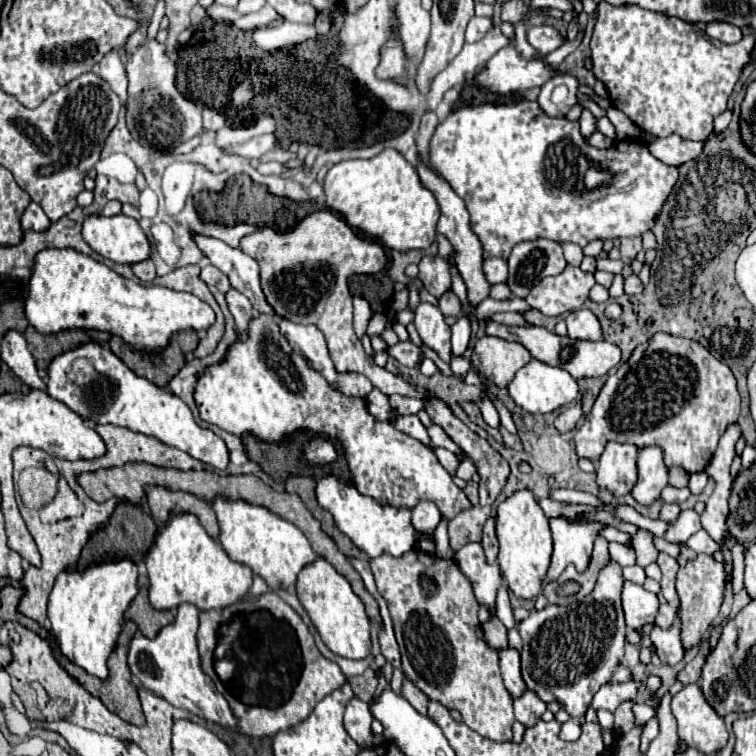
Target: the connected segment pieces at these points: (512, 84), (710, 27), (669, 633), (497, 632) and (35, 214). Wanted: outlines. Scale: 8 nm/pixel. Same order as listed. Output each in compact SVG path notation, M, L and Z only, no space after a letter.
M515 46L501 48L479 72L477 82L479 86L497 92L525 92L533 86L543 86L549 78L559 76L559 70L553 70L543 56L535 56L525 60Z
M707 22L707 36L711 36L711 38L717 38L717 40L721 40L721 42L735 42L737 38L737 30L739 28L733 28L733 24L729 24L729 22Z
M677 624L671 626L669 630L661 630L659 626L655 626L651 630L649 638L651 638L653 646L657 648L657 654L663 664L677 664L683 658L685 650L679 640L679 626Z
M493 618L487 624L483 624L483 632L485 632L485 642L493 650L499 650L499 648L505 646L505 642L507 642L507 628L497 618Z
M31 202L25 208L23 216L21 216L21 226L23 226L23 230L37 230L37 232L41 232L41 230L47 230L49 218L45 216L43 208L37 202Z

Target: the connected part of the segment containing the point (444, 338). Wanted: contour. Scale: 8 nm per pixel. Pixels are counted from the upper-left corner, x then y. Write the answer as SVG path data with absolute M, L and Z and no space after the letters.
M421 302L415 310L415 326L421 336L421 340L431 346L445 362L451 360L451 328L445 322L441 310L433 304Z

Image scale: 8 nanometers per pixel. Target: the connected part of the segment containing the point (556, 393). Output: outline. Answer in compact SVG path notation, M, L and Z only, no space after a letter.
M531 360L529 364L525 364L515 378L509 382L507 386L511 398L527 412L531 414L545 414L545 412L553 412L561 406L567 406L571 402L575 402L577 394L579 394L579 386L577 380L563 368L559 366L549 366L545 362L539 360Z

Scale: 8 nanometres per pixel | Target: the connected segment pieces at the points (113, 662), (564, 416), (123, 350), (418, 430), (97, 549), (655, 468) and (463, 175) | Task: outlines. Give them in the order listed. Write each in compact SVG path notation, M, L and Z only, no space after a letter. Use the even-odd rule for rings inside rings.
M125 620L123 630L121 630L119 638L117 638L117 646L113 648L113 654L109 656L109 678L105 678L105 680L101 680L101 678L97 678L97 676L93 676L93 674L85 674L85 670L81 670L79 666L73 666L71 662L65 662L65 658L61 658L61 654L59 654L59 664L61 664L61 668L65 668L65 672L67 672L69 676L73 676L83 688L87 688L93 696L97 696L97 698L107 706L107 710L111 710L113 714L117 714L119 718L123 718L123 720L127 720L127 722L131 722L131 724L143 726L143 724L145 724L145 716L143 716L143 712L141 712L141 704L139 704L139 698L137 698L137 688L135 688L135 684L131 682L131 674L129 674L129 668L127 668L129 640L133 638L135 630L137 630L135 622Z
M571 404L571 406L567 406L567 408L563 408L563 410L559 412L559 416L555 418L553 426L555 426L559 432L571 432L571 430L577 426L577 422L579 422L581 416L583 416L581 406L579 406L579 404Z
M185 330L185 334L177 334L173 342L169 342L169 350L161 350L161 354L153 354L153 358L145 358L145 354L137 354L137 350L129 350L121 338L111 338L111 350L139 376L149 378L157 386L167 386L167 382L177 374L177 370L185 362L185 352L197 346L197 332Z
M397 415L391 420L391 423L398 430L409 434L411 437L423 442L426 446L429 446L430 438L427 429L421 424L416 415Z
M121 500L117 504L117 510L111 514L109 522L105 526L99 526L93 534L89 534L89 542L85 544L79 556L79 568L87 566L89 562L97 562L103 556L125 556L135 562L141 562L153 542L155 530L157 530L155 520L141 504L131 504L127 500Z
M643 448L637 458L637 484L631 490L631 496L643 504L651 506L667 486L667 468L663 464L663 454L659 448Z
M519 100L513 104L477 104L477 106L461 106L455 112L451 112L443 122L439 122L431 146L429 146L429 158L433 168L439 172L439 176L443 180L449 182L449 186L457 192L457 196L465 202L467 212L471 216L471 228L473 232L479 236L479 240L483 242L483 250L485 250L485 258L489 256L499 256L499 258L509 258L509 252L515 244L525 242L525 240L537 240L537 238L549 238L555 242L575 242L579 246L585 246L591 240L615 240L615 238L623 238L623 236L643 236L643 232L653 228L653 222L657 222L657 214L661 214L661 206L665 206L679 174L677 174L677 166L665 166L665 162L657 160L651 152L649 146L643 142L635 142L635 140L617 140L611 148L607 150L599 150L593 148L579 132L579 122L571 122L567 118L549 118L547 114L541 114L541 106L537 106L537 102L531 100ZM589 162L599 162L601 170L607 170L611 174L611 184L601 184L595 190L583 190L581 192L581 170L589 170Z

